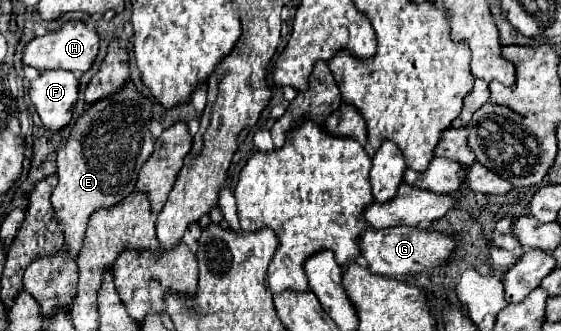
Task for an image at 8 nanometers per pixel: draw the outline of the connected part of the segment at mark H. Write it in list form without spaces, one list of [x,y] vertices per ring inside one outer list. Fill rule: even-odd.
[[[68,22],[56,32],[48,32],[46,36],[34,38],[24,50],[24,64],[32,66],[40,72],[46,70],[68,70],[68,72],[88,72],[92,62],[96,60],[100,50],[100,38],[94,30],[90,30],[84,22]]]

